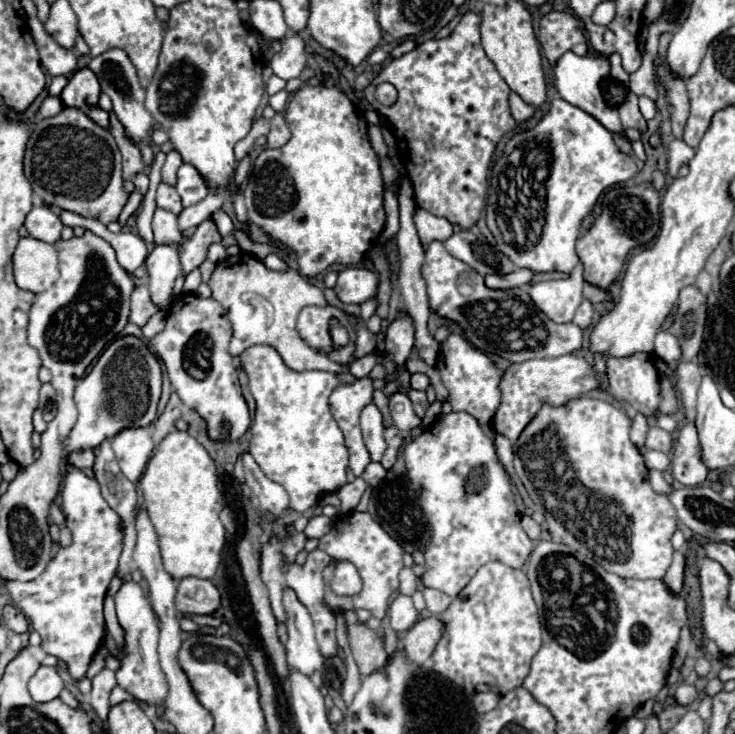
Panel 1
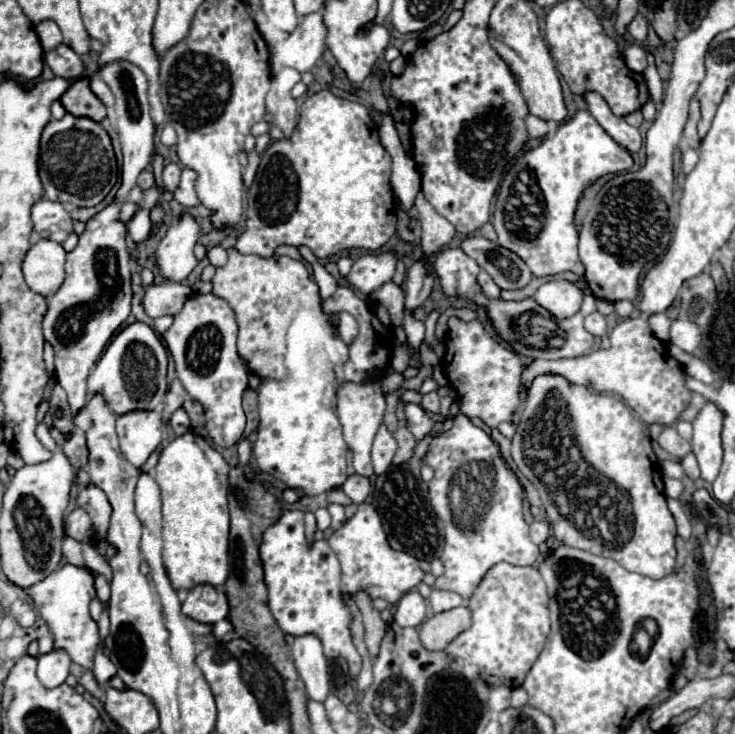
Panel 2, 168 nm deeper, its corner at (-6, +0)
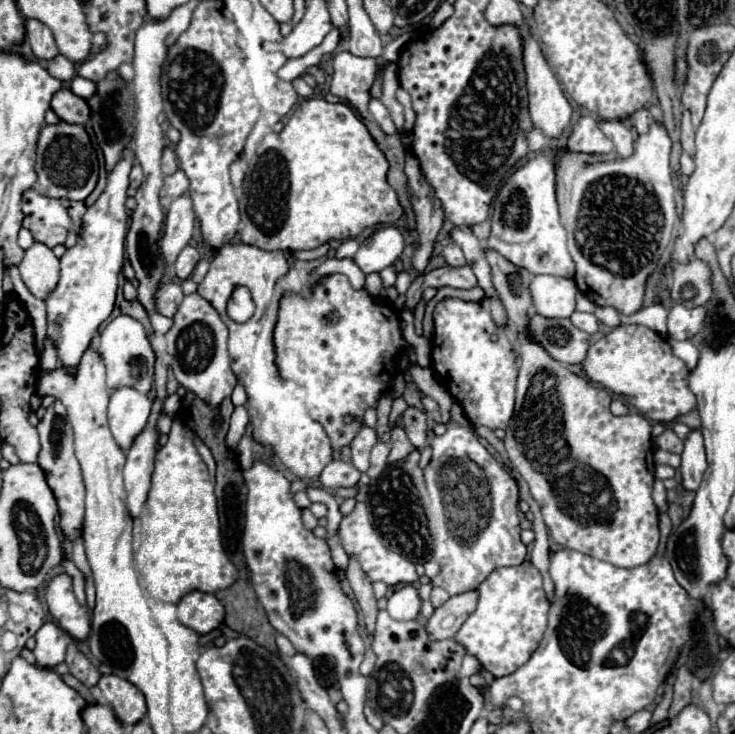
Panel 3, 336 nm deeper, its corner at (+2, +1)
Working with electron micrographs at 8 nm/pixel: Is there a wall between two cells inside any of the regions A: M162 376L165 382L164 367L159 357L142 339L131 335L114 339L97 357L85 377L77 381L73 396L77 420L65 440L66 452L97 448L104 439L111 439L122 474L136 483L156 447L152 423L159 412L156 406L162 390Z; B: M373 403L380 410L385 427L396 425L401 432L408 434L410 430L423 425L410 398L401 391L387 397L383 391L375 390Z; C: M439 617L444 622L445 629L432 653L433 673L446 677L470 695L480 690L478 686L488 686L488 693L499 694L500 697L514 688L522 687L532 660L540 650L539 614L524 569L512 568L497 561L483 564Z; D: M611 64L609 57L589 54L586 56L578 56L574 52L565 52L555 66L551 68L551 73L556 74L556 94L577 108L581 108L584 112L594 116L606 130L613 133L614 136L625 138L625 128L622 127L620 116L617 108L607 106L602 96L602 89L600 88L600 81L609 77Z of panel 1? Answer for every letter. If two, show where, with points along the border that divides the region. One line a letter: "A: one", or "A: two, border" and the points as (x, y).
A: two, border (151, 426), (127, 427), (121, 429), (110, 438)
B: two, border (389, 397), (388, 410), (393, 424)
C: one
D: one

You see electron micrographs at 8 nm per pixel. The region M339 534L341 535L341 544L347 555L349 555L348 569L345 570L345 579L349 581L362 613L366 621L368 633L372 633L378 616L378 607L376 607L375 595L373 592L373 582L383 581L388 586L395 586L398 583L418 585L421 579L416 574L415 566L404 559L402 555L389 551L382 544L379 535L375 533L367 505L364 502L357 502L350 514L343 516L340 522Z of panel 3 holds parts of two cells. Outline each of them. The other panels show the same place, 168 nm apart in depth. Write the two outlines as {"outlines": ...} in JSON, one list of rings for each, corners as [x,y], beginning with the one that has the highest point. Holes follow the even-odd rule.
{"outlines":[[[[357,502],[356,506],[350,514],[343,516],[342,522],[340,522],[339,534],[341,535],[341,544],[347,555],[357,556],[360,566],[370,581],[383,581],[388,586],[395,586],[398,583],[403,584],[415,584],[418,585],[421,579],[416,574],[415,566],[404,559],[402,555],[389,551],[387,547],[382,544],[379,535],[375,533],[373,524],[371,523],[371,517],[367,505],[364,502]]],[[[352,555],[349,557],[349,560],[348,569],[345,570],[345,579],[349,581],[356,599],[358,599],[357,605],[360,605],[360,609],[364,613],[366,629],[368,629],[368,633],[372,633],[378,616],[377,599],[375,599],[373,592],[373,581],[370,581],[370,578],[362,570],[357,556]]]]}

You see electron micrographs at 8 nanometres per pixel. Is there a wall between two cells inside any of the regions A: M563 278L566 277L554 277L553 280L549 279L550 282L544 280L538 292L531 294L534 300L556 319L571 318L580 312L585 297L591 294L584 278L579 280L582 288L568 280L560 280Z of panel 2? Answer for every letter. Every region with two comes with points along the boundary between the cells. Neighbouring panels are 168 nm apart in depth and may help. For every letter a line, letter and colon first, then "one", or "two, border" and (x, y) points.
A: one

